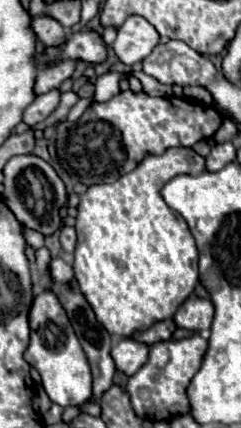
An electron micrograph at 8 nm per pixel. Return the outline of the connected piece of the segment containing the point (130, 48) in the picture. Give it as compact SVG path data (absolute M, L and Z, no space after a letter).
M129 16L119 28L113 50L123 64L141 62L159 44L159 32L141 16Z

